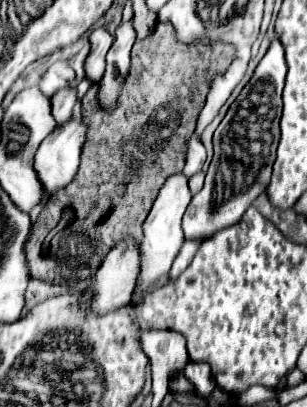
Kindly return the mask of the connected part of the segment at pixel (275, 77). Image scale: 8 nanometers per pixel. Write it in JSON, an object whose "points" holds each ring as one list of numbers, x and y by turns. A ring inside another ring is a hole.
{"points":[[274,39,268,53,258,63,250,83,246,85,242,95,230,105,226,117,214,131,214,157,206,171,204,187,198,195,192,197,192,203,182,221,186,239,196,241,214,235,220,229,236,225,246,213,246,209,254,203,254,199,266,191,280,141,282,89,284,89,286,71,288,67,284,59,284,47,278,39],[262,85,268,85,268,105,250,103,248,95]]}

